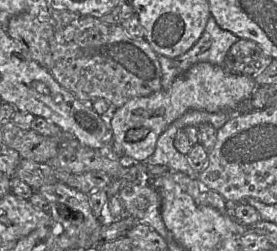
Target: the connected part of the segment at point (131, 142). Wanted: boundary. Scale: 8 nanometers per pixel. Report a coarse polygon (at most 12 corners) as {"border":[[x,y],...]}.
{"border":[[199,62],[111,120],[112,148],[146,164],[162,132],[193,109],[231,117],[251,76]]}

